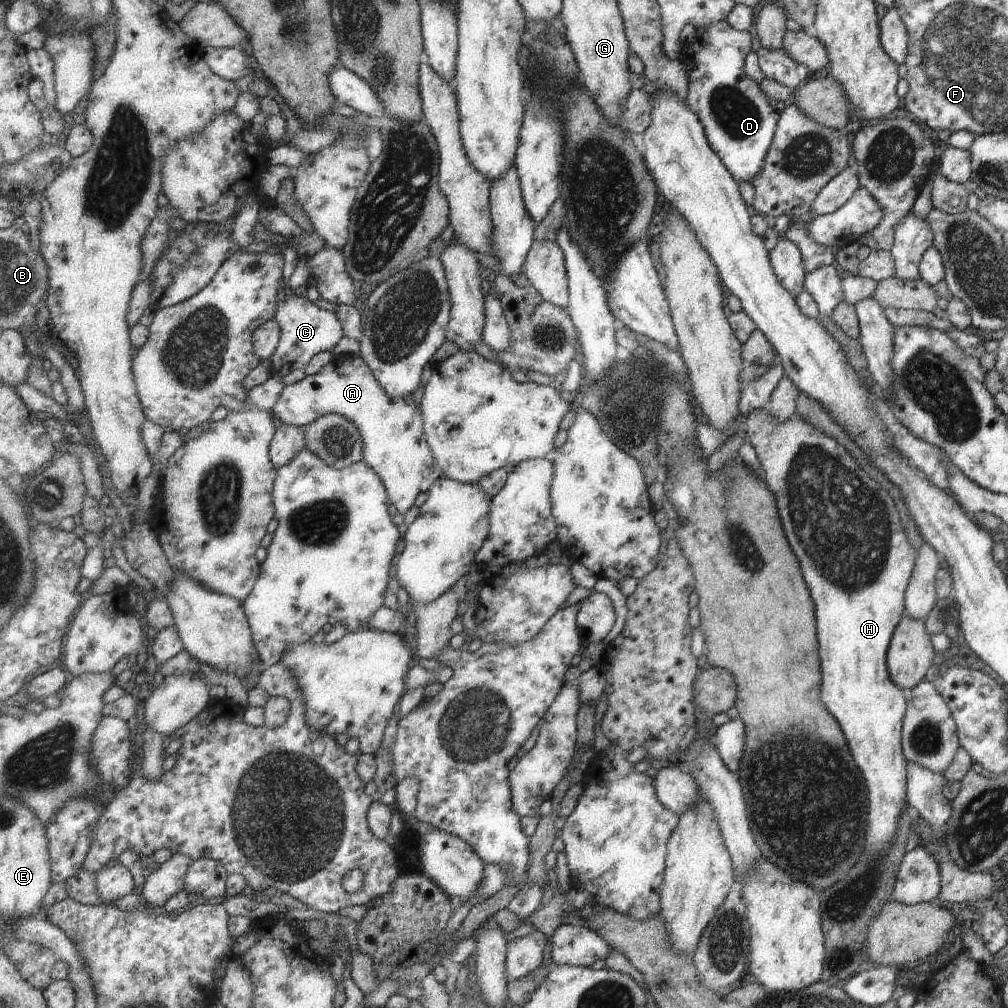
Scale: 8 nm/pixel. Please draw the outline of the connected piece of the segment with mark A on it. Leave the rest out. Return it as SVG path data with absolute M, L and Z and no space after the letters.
M334 356L318 373L307 375L302 381L287 385L273 410L276 411L281 422L298 427L307 427L318 418L332 413L344 416L354 422L364 440L364 461L371 465L383 479L390 501L402 515L415 506L415 500L421 492L429 492L434 482L443 476L424 431L424 418L420 406L417 406L417 402L413 398L407 398L407 400L392 399L381 386L372 368L361 356Z

